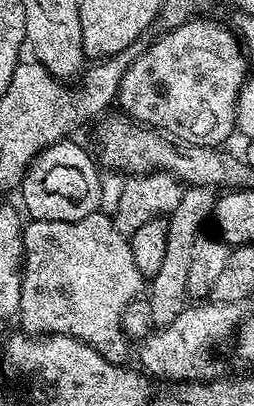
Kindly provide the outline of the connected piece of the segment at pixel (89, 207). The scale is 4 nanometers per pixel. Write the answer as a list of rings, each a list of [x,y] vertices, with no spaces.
[[[69,140],[57,141],[38,153],[21,179],[20,204],[23,209],[25,204],[24,212],[29,212],[28,216],[34,221],[78,221],[102,208],[98,162],[89,158],[83,146]]]

